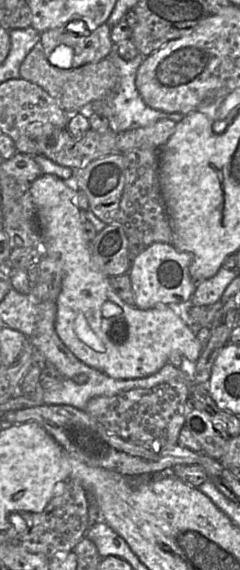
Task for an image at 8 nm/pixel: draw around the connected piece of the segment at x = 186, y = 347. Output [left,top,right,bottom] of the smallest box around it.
[31,174,202,379]

